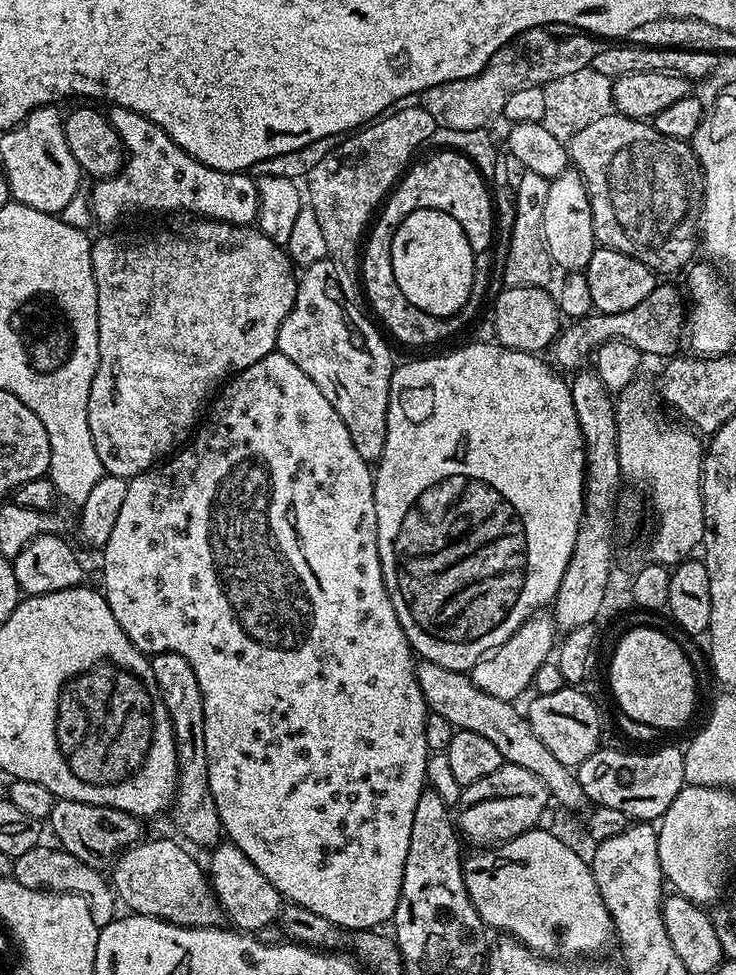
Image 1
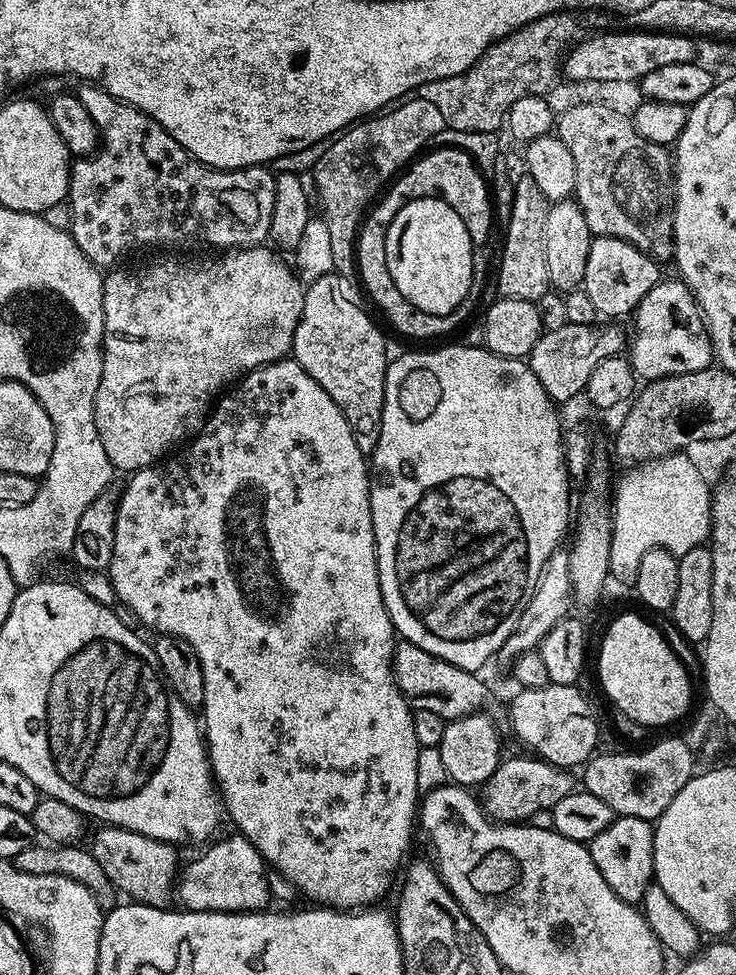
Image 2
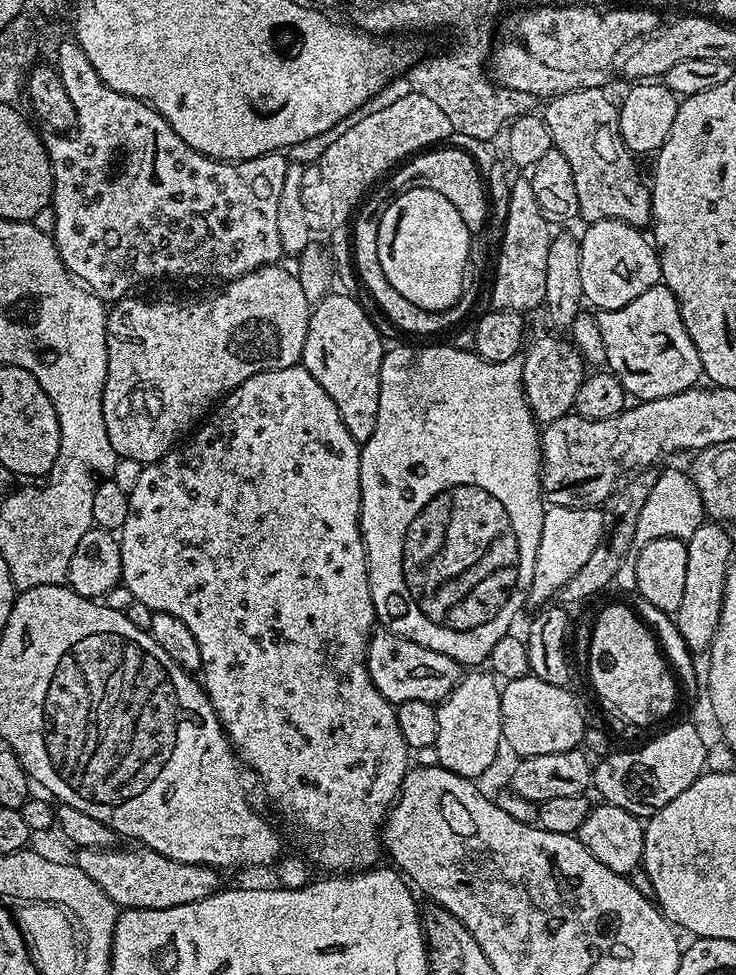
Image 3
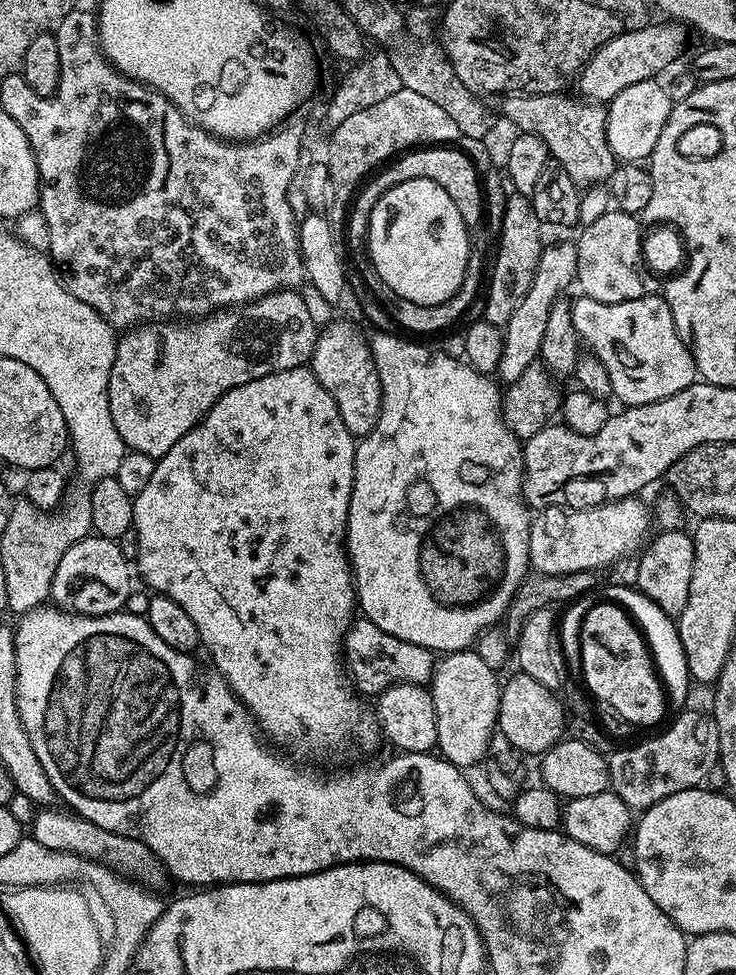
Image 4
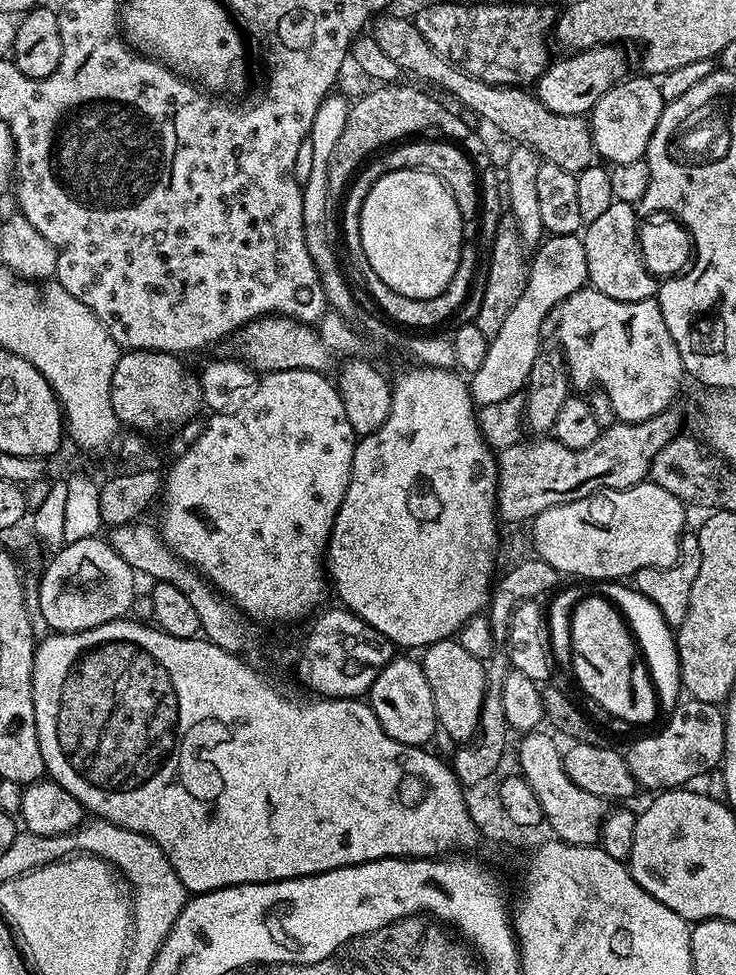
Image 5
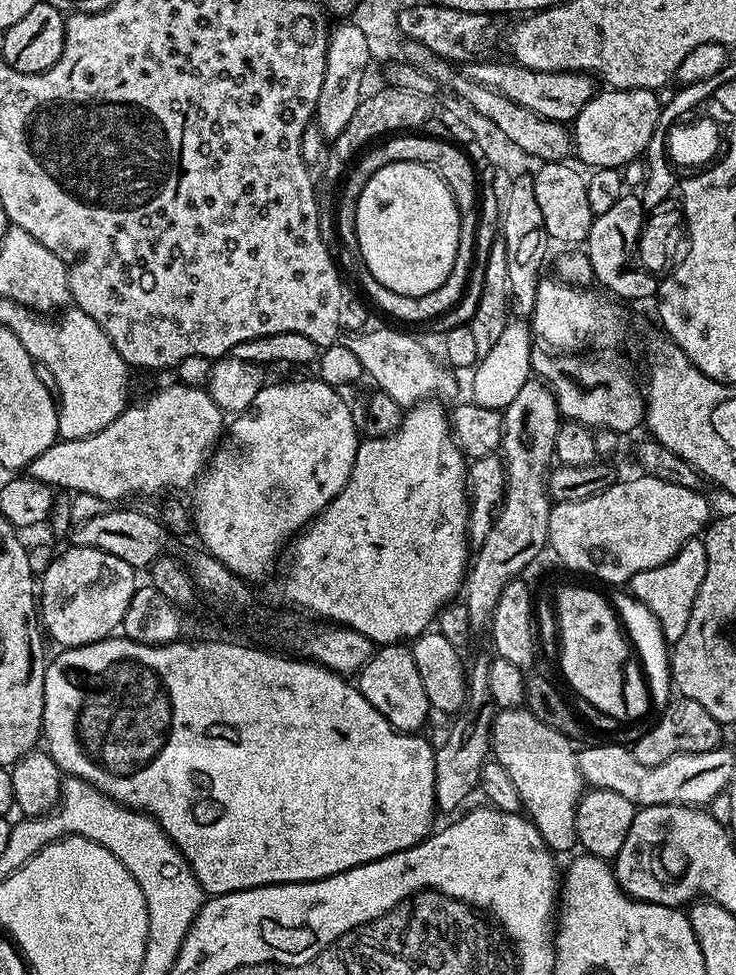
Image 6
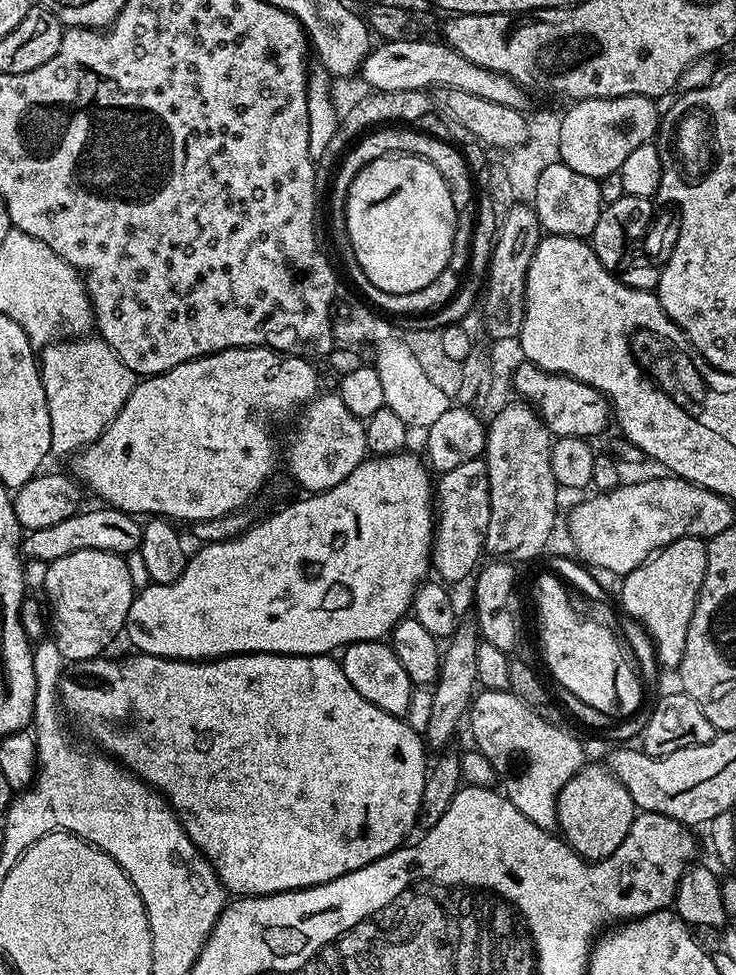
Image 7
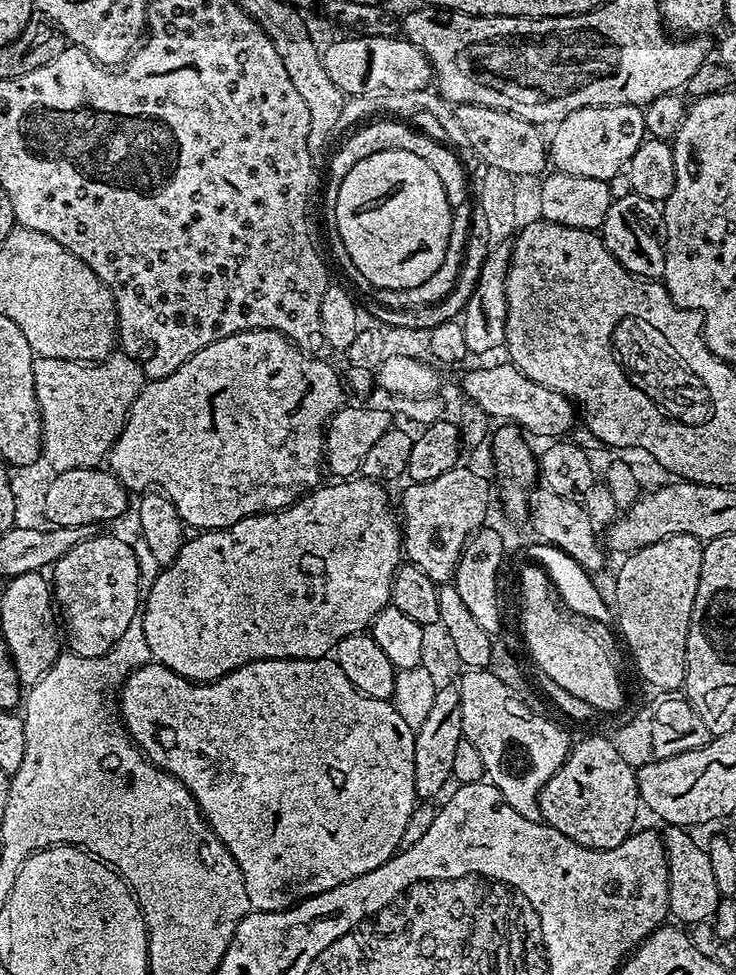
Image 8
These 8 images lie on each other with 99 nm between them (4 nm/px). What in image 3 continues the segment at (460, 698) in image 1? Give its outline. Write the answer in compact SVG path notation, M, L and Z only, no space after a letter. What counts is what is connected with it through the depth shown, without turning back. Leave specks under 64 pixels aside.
M387 630L373 631L372 639L368 641L368 673L374 686L382 698L386 698L397 706L406 702L426 702L436 706L449 696L460 683L461 665L446 654L438 654L438 650L430 650L426 646L418 646L418 642L410 642L410 638L402 638Z

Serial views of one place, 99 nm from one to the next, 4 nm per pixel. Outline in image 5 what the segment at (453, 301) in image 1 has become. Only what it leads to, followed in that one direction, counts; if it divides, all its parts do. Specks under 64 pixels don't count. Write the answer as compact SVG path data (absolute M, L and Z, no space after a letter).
M403 168L382 174L374 186L370 186L370 194L366 194L366 202L362 202L360 211L360 241L362 250L378 278L390 286L398 294L406 298L434 298L434 294L442 294L450 286L450 278L461 271L460 251L464 248L465 213L458 210L458 202L454 202L452 192L432 172L424 168Z

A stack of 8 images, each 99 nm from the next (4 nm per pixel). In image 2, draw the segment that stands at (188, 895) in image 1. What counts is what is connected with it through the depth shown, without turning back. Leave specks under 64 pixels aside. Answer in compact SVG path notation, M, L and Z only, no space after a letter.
M111 826L97 827L92 836L90 850L94 858L98 858L98 866L110 878L112 887L117 893L124 892L129 901L137 904L149 904L155 908L163 908L174 896L174 889L178 883L178 864L176 868L177 849L171 844L131 832L125 828Z

